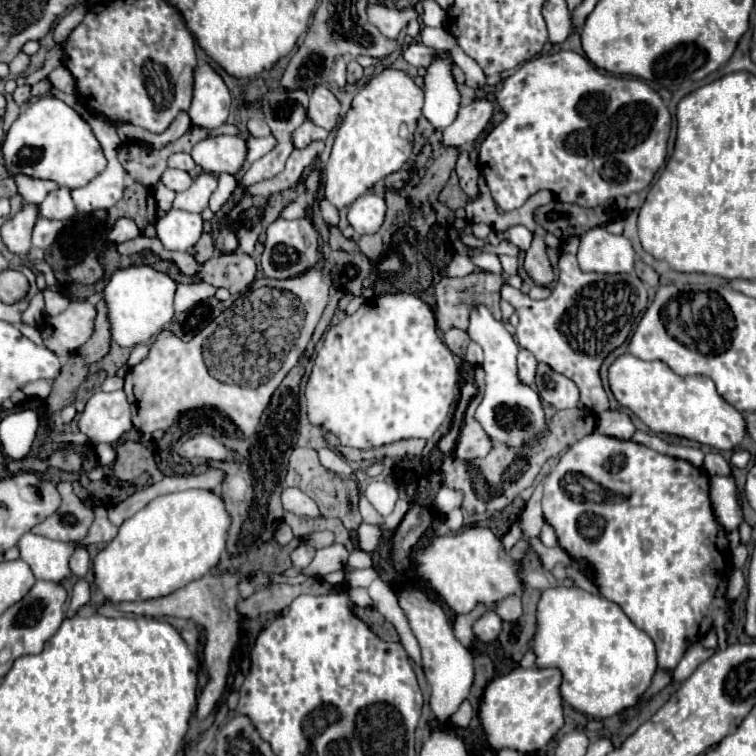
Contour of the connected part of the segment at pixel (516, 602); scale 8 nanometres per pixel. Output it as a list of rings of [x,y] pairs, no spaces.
[[[512,595],[504,601],[500,601],[496,605],[496,613],[504,619],[504,621],[518,621],[520,615],[522,615],[522,603],[520,603],[520,597]]]

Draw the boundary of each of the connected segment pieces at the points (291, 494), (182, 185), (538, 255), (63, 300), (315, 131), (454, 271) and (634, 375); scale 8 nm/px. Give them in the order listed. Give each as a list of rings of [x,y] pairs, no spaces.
[[[286,487],[282,493],[282,505],[286,511],[298,515],[298,517],[320,517],[318,505],[300,489]]]
[[[166,169],[162,175],[162,183],[166,187],[174,189],[176,193],[180,193],[192,185],[192,177],[190,177],[190,173],[180,171],[180,169]]]
[[[528,249],[524,267],[536,285],[550,285],[554,281],[554,269],[548,261],[546,249]]]
[[[50,289],[44,291],[44,301],[46,301],[46,313],[48,315],[62,313],[68,307],[68,303],[70,303],[68,297],[64,297],[64,295],[56,293],[56,291],[50,291]]]
[[[306,119],[304,125],[298,127],[296,133],[294,133],[294,147],[306,147],[308,143],[312,143],[316,139],[322,139],[324,141],[326,135],[328,133],[322,127],[316,127],[310,119]]]
[[[454,255],[452,261],[442,269],[442,277],[466,277],[476,269],[476,265],[470,261],[470,257]]]
[[[626,353],[610,367],[608,381],[620,405],[630,409],[654,433],[686,437],[718,451],[736,449],[748,435],[744,415],[726,403],[716,391],[714,381],[704,375],[680,377],[662,361],[642,361]]]

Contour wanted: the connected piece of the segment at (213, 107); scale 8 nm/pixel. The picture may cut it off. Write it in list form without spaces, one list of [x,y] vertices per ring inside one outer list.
[[[208,63],[198,65],[194,73],[194,97],[188,109],[192,123],[208,129],[220,127],[228,119],[230,101],[230,91],[216,69]]]

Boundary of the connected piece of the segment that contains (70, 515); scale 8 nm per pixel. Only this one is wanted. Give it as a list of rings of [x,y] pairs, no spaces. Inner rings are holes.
[[[58,483],[62,505],[32,531],[56,541],[80,541],[94,521],[94,513],[72,491],[72,483]]]

